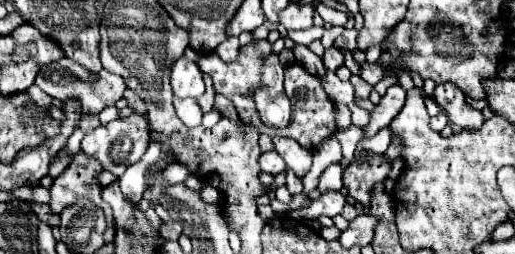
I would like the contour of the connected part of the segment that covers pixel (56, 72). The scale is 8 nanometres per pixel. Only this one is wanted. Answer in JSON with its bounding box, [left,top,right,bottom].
[34,58,126,114]

